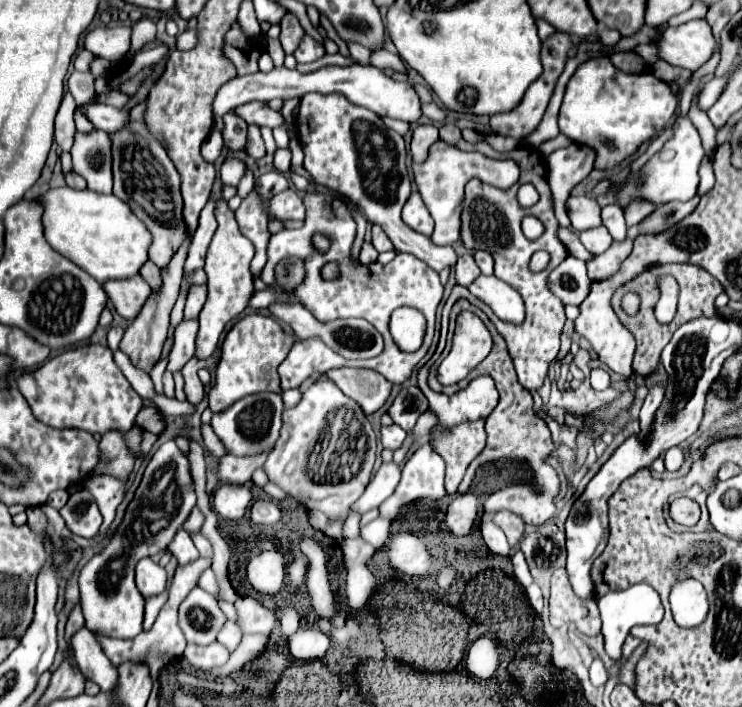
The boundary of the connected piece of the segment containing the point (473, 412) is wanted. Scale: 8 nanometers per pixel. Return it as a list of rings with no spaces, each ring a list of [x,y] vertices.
[[[421,369],[419,389],[429,399],[429,409],[437,413],[437,425],[441,427],[455,427],[461,423],[485,419],[499,402],[498,390],[489,375],[471,379],[465,389],[451,396],[429,389],[427,377],[429,371]]]

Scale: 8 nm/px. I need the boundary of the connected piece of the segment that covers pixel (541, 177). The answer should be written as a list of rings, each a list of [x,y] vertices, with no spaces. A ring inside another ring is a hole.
[[[517,147],[513,151],[503,153],[503,157],[511,157],[519,163],[521,167],[521,179],[519,183],[515,183],[515,187],[503,191],[497,189],[493,185],[487,185],[479,179],[471,179],[465,187],[465,199],[463,199],[463,211],[461,211],[461,241],[467,249],[475,251],[482,249],[491,251],[493,259],[495,259],[495,277],[509,283],[525,301],[525,321],[519,325],[513,323],[505,323],[501,321],[489,305],[481,302],[479,299],[474,299],[473,305],[479,307],[483,313],[487,313],[487,317],[491,317],[491,321],[495,323],[495,327],[499,329],[499,335],[507,341],[507,349],[509,355],[513,359],[515,371],[519,375],[519,383],[533,391],[539,389],[547,377],[547,369],[551,365],[551,361],[555,361],[557,353],[559,353],[559,335],[565,323],[565,307],[561,303],[559,297],[555,297],[549,287],[547,287],[547,277],[549,273],[567,257],[567,249],[565,245],[557,239],[555,231],[559,227],[555,215],[553,215],[553,201],[551,201],[551,191],[549,191],[549,183],[547,183],[547,169],[545,169],[545,157],[541,157],[541,153],[535,147]],[[523,183],[533,183],[539,191],[539,201],[529,207],[523,209],[517,203],[517,189]],[[525,215],[533,215],[539,221],[543,221],[545,225],[545,233],[537,239],[537,241],[529,241],[523,231],[521,231],[521,219]],[[545,249],[551,255],[551,261],[547,265],[545,271],[541,273],[531,273],[529,271],[529,259],[535,251]]]

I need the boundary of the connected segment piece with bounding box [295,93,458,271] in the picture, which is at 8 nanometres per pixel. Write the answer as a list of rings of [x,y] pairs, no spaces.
[[[307,93],[301,97],[295,129],[299,131],[299,143],[305,153],[303,167],[317,185],[363,207],[371,223],[383,227],[397,251],[419,257],[435,271],[455,266],[458,256],[452,246],[433,245],[429,243],[429,237],[411,231],[401,221],[401,209],[411,193],[409,171],[405,165],[405,141],[399,133],[385,127],[377,113],[349,103],[339,93]]]

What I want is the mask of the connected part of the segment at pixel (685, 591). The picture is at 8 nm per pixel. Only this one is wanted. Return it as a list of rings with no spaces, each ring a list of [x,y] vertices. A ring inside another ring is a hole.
[[[691,577],[673,583],[669,593],[669,605],[675,623],[681,627],[699,625],[705,619],[705,611],[709,611],[709,601],[703,585]]]

